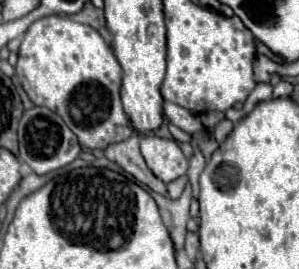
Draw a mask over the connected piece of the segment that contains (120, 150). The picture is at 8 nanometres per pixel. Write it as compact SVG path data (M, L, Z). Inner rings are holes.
M134 134L132 138L124 140L124 142L118 142L118 144L110 144L106 148L106 158L116 162L122 170L126 170L128 174L132 174L138 182L146 184L150 190L162 194L162 196L168 196L168 190L166 190L166 184L162 180L158 180L152 170L146 166L142 154L140 154L140 148L138 148L138 142L140 138Z

